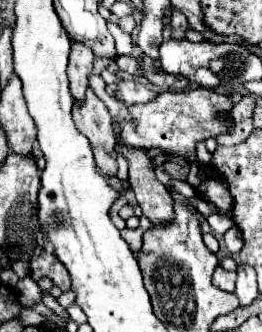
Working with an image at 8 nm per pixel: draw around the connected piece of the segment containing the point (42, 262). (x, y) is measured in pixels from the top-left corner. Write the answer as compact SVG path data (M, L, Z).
M43 250L39 258L31 260L31 276L35 280L39 280L41 276L49 276L61 290L71 288L71 280L67 278L65 266L55 258L55 254L51 254L47 250Z

